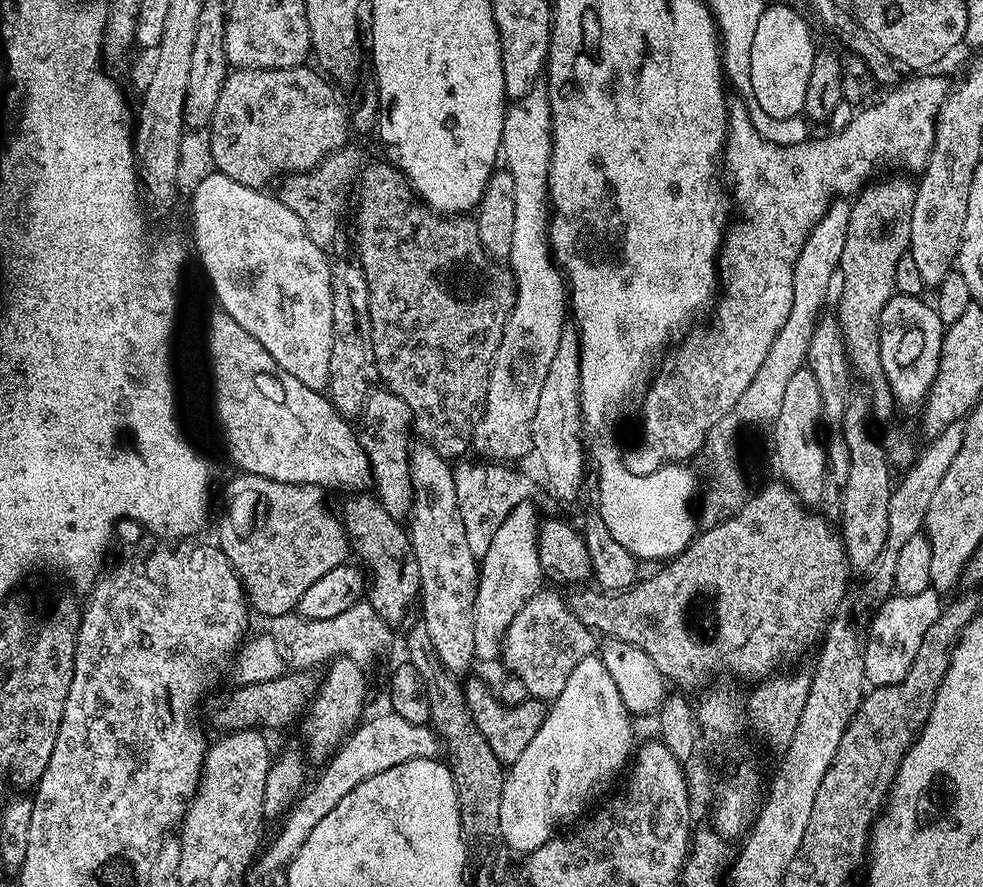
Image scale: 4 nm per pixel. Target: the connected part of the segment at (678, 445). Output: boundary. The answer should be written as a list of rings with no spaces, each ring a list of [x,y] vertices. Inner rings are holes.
[[[916,74],[913,80],[905,84],[897,83],[891,90],[885,91],[888,93],[877,104],[869,103],[861,107],[857,111],[861,112],[841,132],[816,141],[807,138],[796,145],[776,145],[767,141],[754,128],[745,101],[739,98],[729,103],[728,136],[724,140],[722,172],[726,180],[728,175],[730,200],[735,211],[736,208],[740,211],[740,221],[737,224],[735,221],[725,231],[724,243],[720,245],[720,293],[714,304],[716,313],[712,316],[712,325],[701,332],[689,331],[679,341],[680,349],[673,356],[668,354],[663,357],[658,371],[651,377],[652,385],[644,396],[644,421],[640,428],[644,431],[644,456],[648,459],[649,469],[655,470],[673,462],[688,462],[690,458],[692,460],[703,446],[710,426],[727,413],[728,408],[732,408],[733,400],[754,381],[774,338],[777,338],[782,324],[790,317],[795,260],[808,232],[824,217],[826,206],[835,197],[855,197],[879,173],[876,172],[879,168],[903,170],[908,174],[923,172],[934,146],[936,119],[950,91],[950,84],[942,77],[932,75],[936,74]]]

